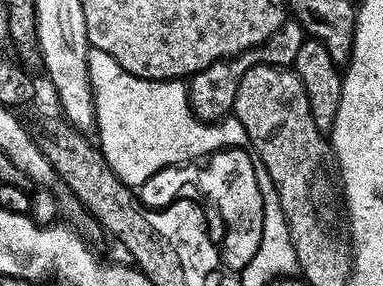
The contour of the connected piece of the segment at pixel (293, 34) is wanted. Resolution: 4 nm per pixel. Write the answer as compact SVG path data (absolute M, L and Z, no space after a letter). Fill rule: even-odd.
M287 21L261 47L253 47L251 51L245 51L244 53L235 55L232 59L214 63L208 69L197 71L195 75L189 76L188 79L191 109L203 121L218 121L223 117L229 116L234 110L236 89L240 89L240 81L244 77L244 73L248 73L248 69L252 69L256 64L263 62L263 59L274 67L293 68L296 61L296 53L300 53L300 45L307 37L301 24L297 21ZM262 53L266 55L262 55Z

